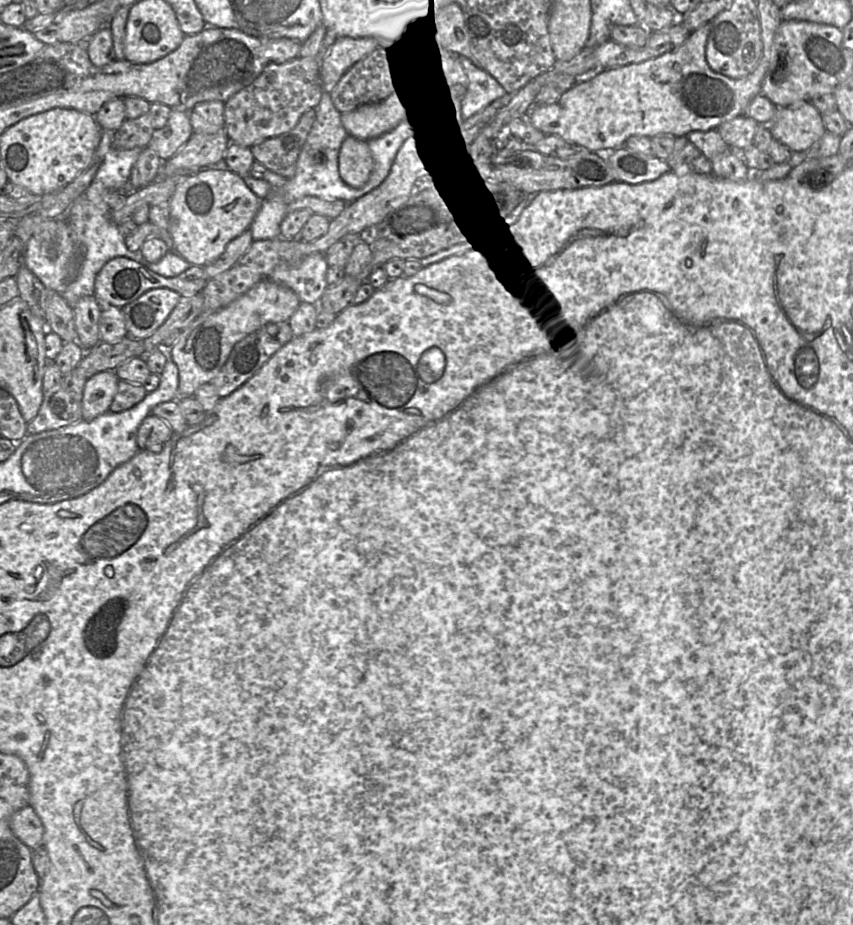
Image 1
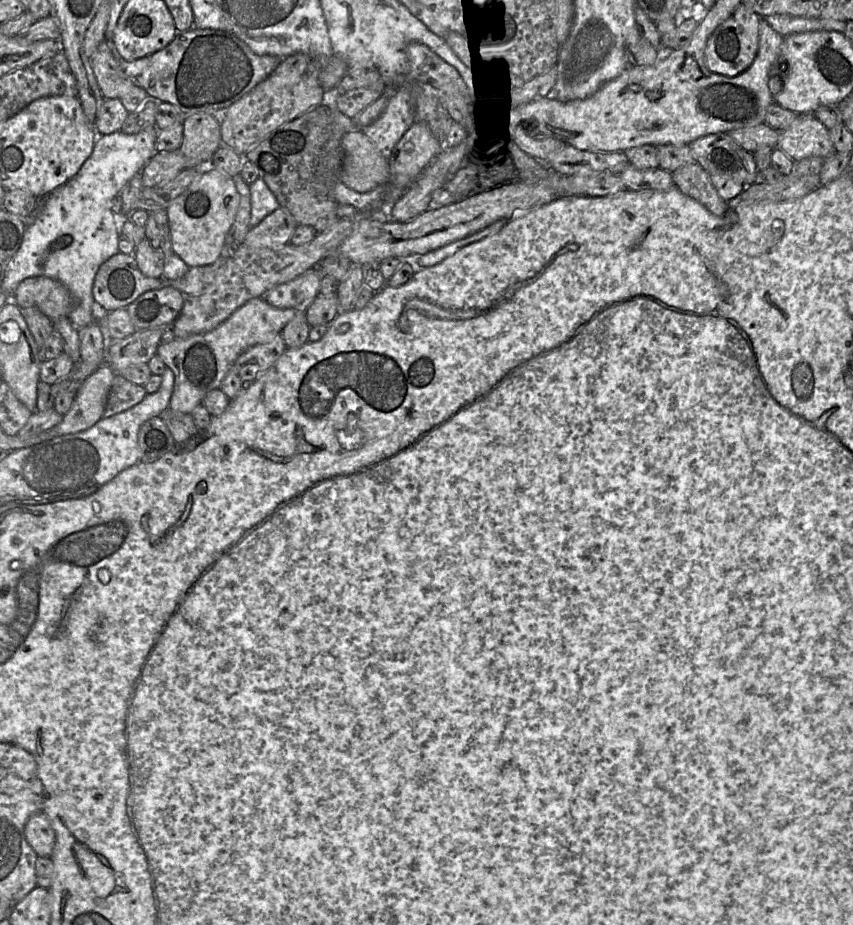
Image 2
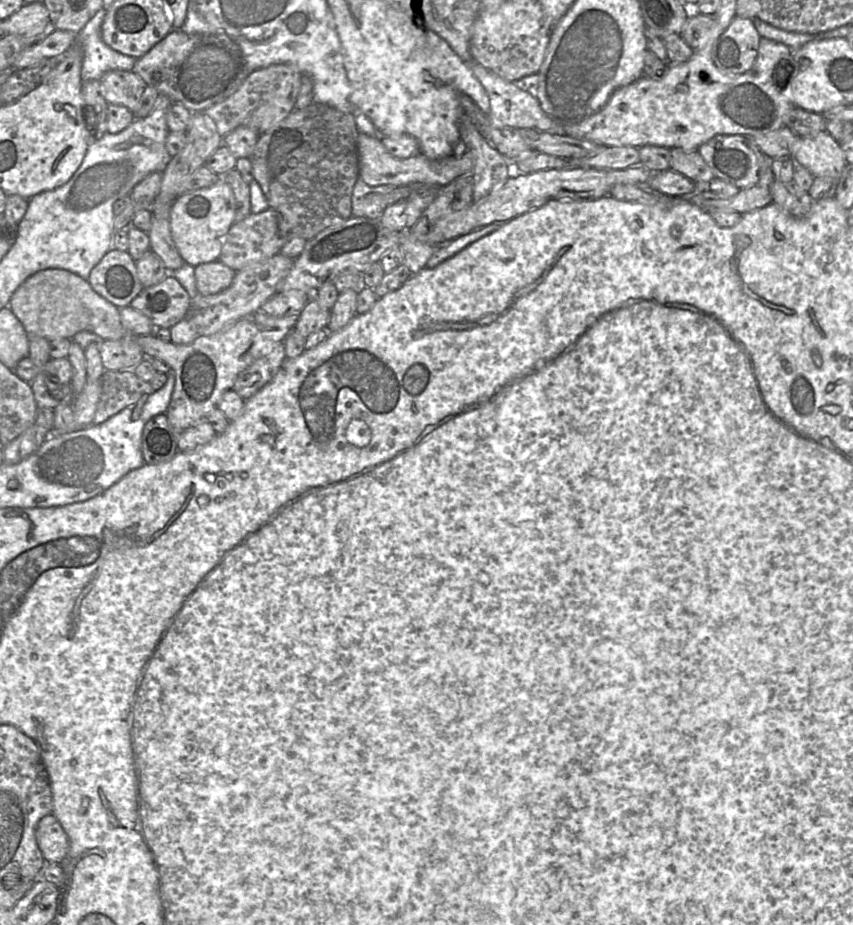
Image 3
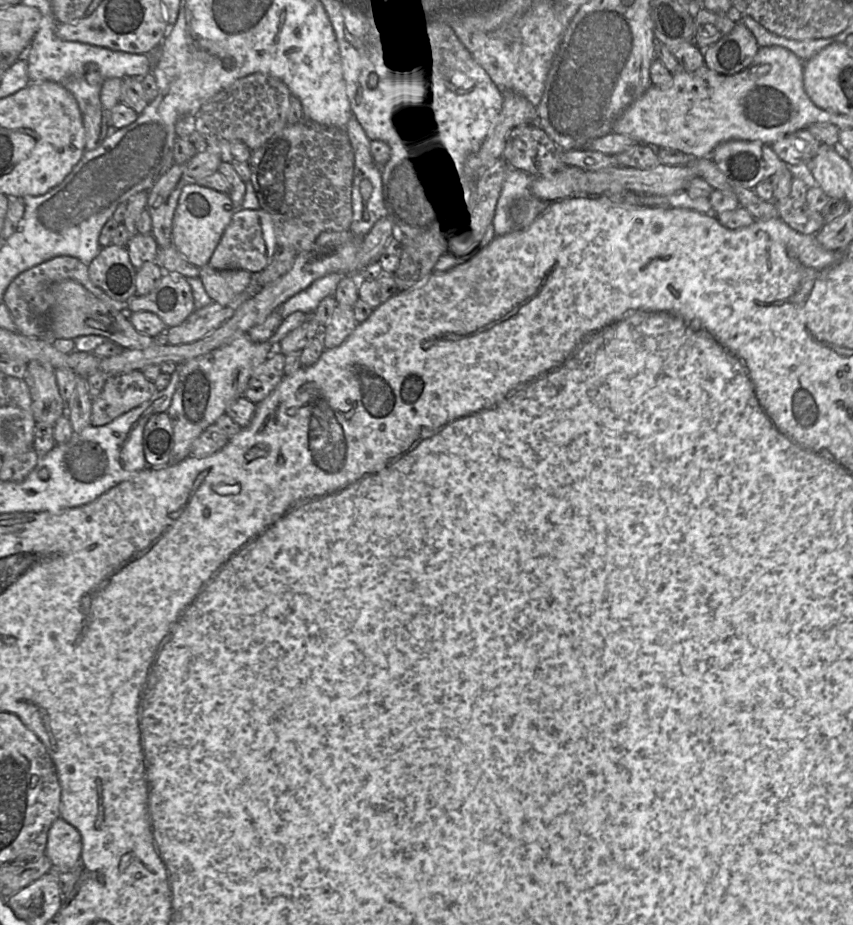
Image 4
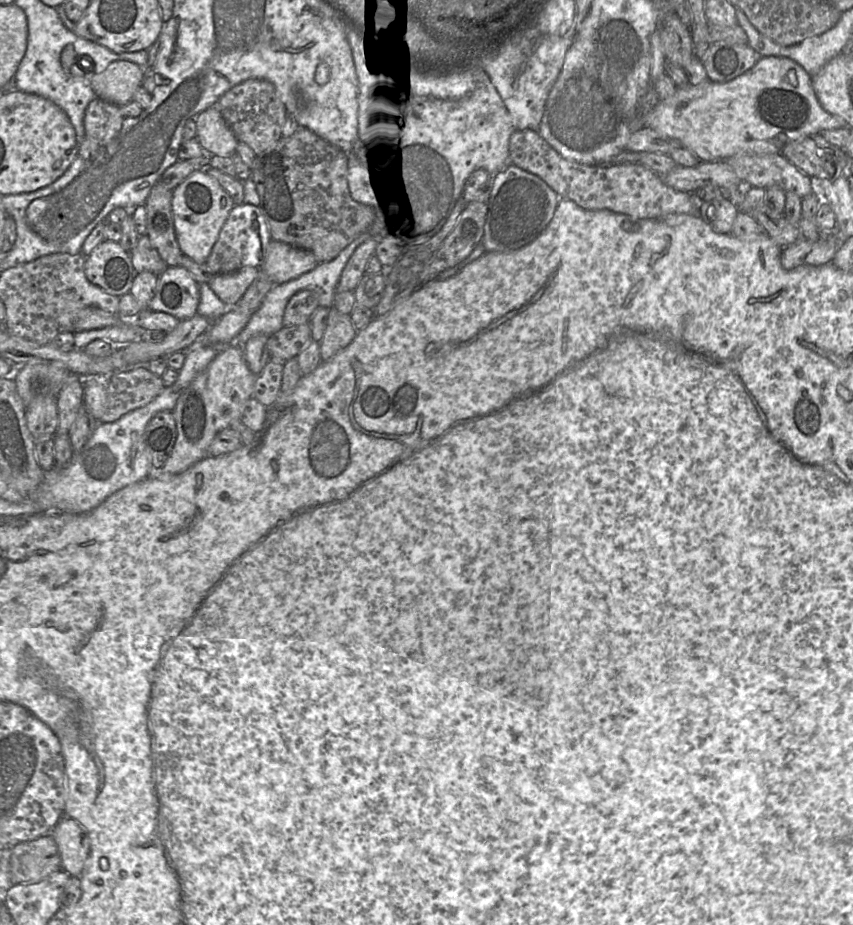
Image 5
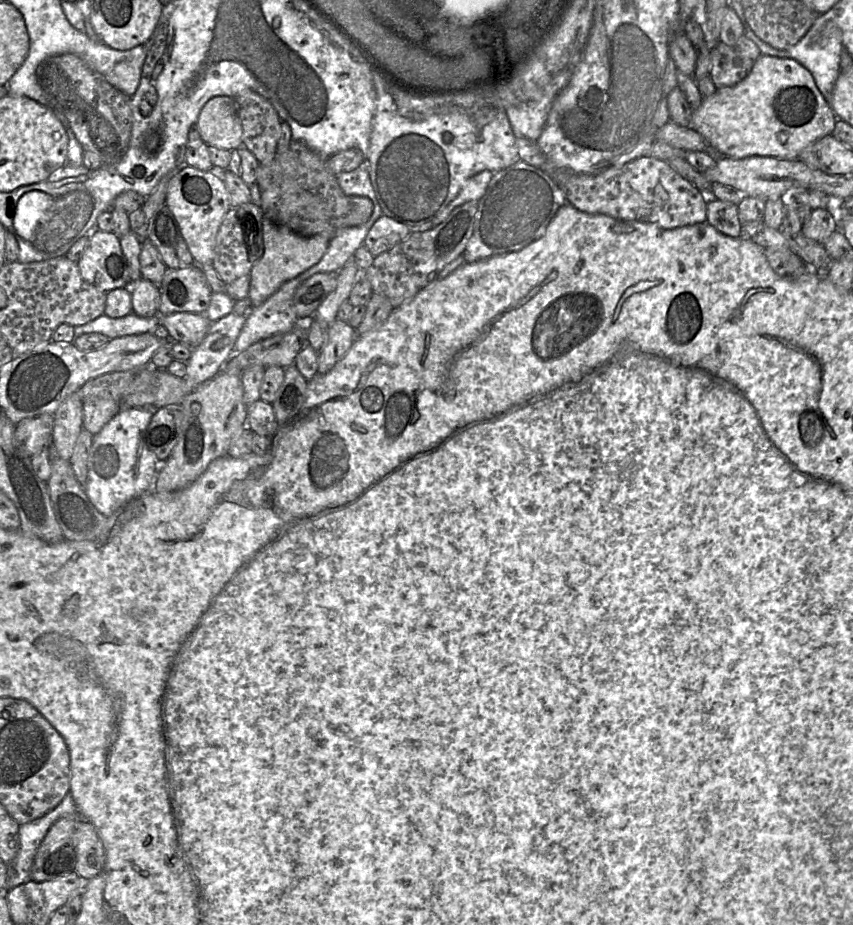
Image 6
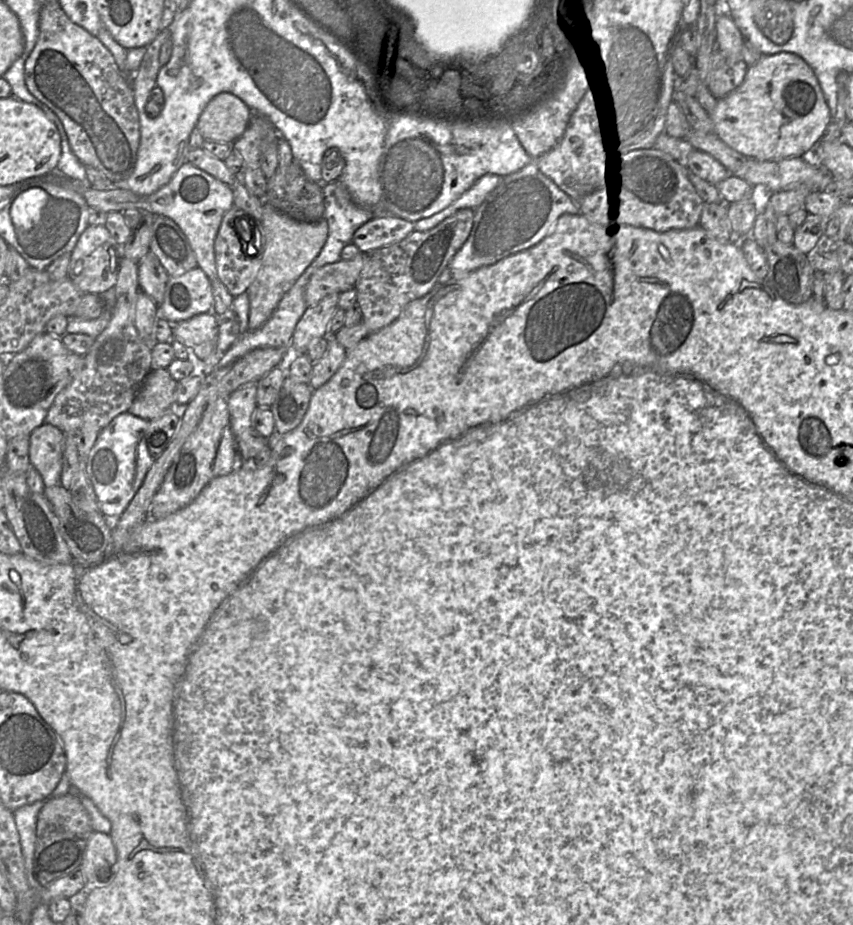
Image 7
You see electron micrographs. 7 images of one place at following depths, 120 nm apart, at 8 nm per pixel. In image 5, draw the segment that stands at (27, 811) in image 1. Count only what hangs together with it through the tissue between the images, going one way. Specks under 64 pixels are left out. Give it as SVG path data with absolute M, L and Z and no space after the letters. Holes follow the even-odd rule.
M62 817L51 832L61 857L62 870L80 877L90 854L88 832L76 820Z

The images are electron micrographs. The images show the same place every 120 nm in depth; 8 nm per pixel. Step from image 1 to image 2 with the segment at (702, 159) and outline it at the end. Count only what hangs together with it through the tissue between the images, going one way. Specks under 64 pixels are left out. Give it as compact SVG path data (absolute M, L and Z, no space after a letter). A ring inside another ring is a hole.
M698 163L682 166L671 172L671 175L674 187L713 215L723 216L729 210L729 203L718 195L709 174Z

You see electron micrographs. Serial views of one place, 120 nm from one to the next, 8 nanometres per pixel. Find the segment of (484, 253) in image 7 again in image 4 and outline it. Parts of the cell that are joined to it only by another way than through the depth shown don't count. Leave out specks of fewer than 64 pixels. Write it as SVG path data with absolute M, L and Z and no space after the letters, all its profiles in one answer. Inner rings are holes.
M508 167L492 222L496 236L528 228L551 204L532 193L532 178L526 172Z

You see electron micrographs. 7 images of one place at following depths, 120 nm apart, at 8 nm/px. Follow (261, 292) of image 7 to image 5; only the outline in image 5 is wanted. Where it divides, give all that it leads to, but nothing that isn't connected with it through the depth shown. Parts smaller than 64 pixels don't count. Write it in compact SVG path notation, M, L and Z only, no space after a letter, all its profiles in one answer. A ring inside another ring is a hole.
M272 239L268 245L260 271L265 273L274 285L280 285L313 270L317 265L318 261L312 252Z

